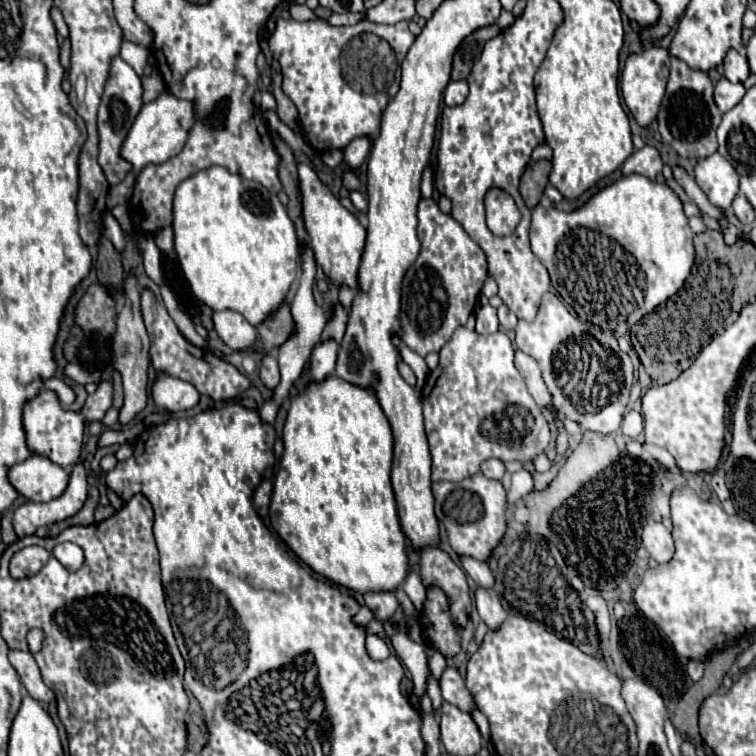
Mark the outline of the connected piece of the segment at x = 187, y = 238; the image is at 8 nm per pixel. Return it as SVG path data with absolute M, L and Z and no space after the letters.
M211 166L183 180L173 196L173 236L193 294L211 310L235 310L253 326L277 310L297 278L299 244L287 210L261 184Z

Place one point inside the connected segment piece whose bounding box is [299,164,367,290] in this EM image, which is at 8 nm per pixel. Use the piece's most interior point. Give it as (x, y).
(336, 237)

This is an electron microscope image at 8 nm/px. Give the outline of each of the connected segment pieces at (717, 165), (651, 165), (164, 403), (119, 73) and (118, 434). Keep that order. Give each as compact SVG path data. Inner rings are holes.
M719 152L701 158L695 164L693 174L695 174L695 182L707 194L711 204L719 208L731 206L735 194L739 192L739 176L735 168Z
M643 146L641 150L635 150L623 164L625 174L643 174L647 178L657 178L661 174L663 160L655 146ZM657 166L657 174L655 174Z
M159 374L157 382L153 384L153 400L167 412L179 412L197 406L199 392L189 382Z
M115 56L111 60L111 70L109 70L109 78L105 84L105 92L101 96L101 106L99 106L99 116L97 116L97 128L99 128L99 164L109 180L109 184L119 184L125 174L131 170L131 164L127 164L121 156L119 156L119 148L135 120L135 116L139 114L143 102L141 102L141 80L135 74L135 70L123 62L119 56Z
M108 428L101 434L98 446L106 447L117 443L121 445L127 441L129 441L127 430L113 430Z

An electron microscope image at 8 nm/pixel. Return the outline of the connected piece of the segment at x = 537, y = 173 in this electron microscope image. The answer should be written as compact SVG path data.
M539 160L531 168L525 170L519 190L529 208L535 208L539 204L539 198L543 196L543 190L549 182L549 172L551 172L549 160Z

